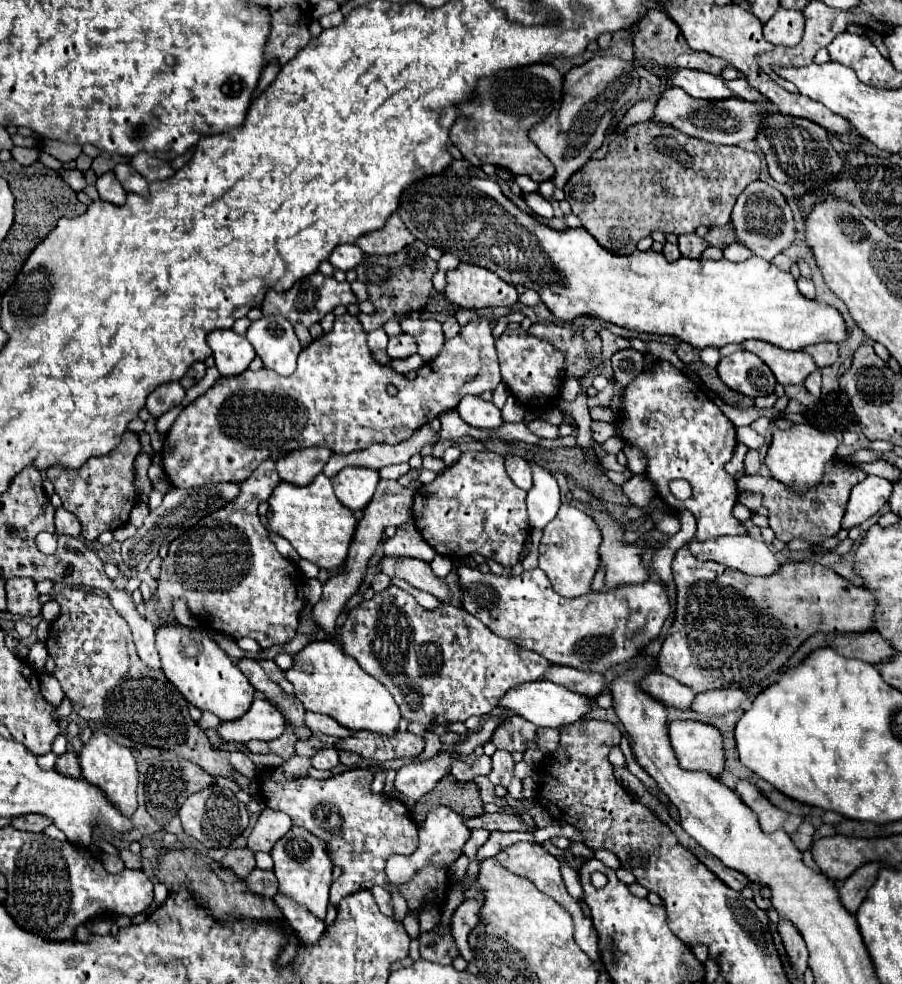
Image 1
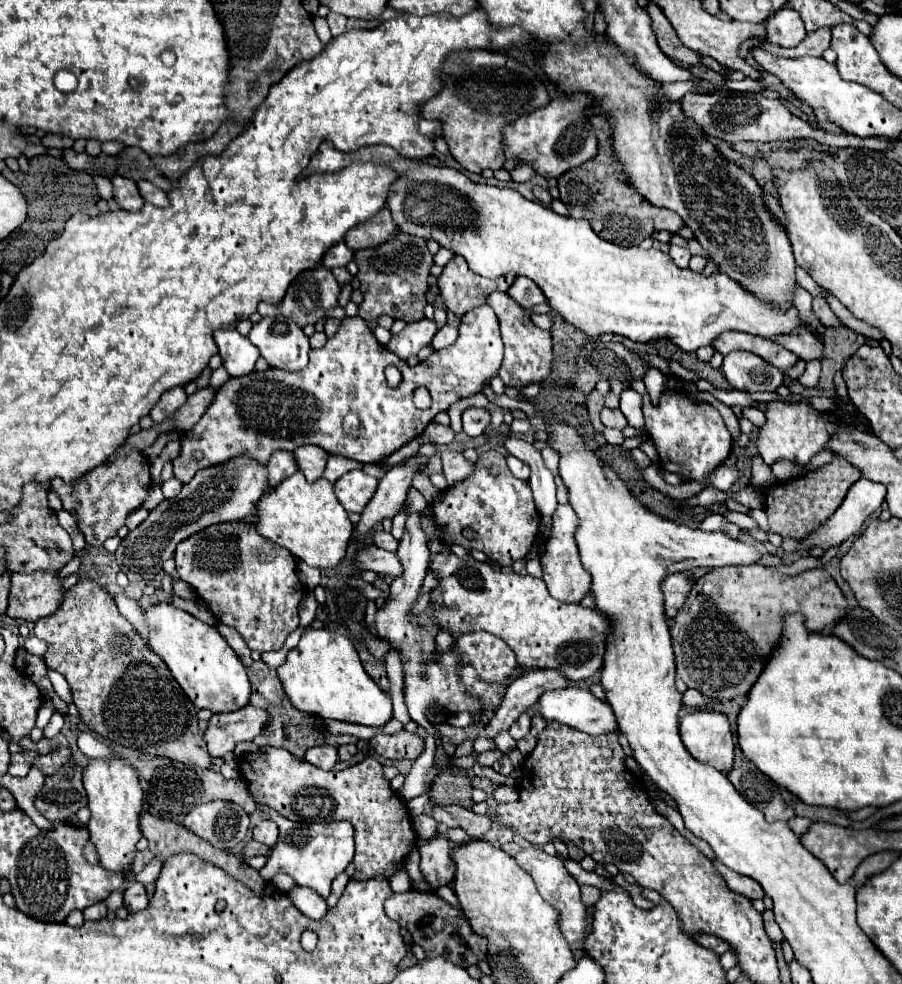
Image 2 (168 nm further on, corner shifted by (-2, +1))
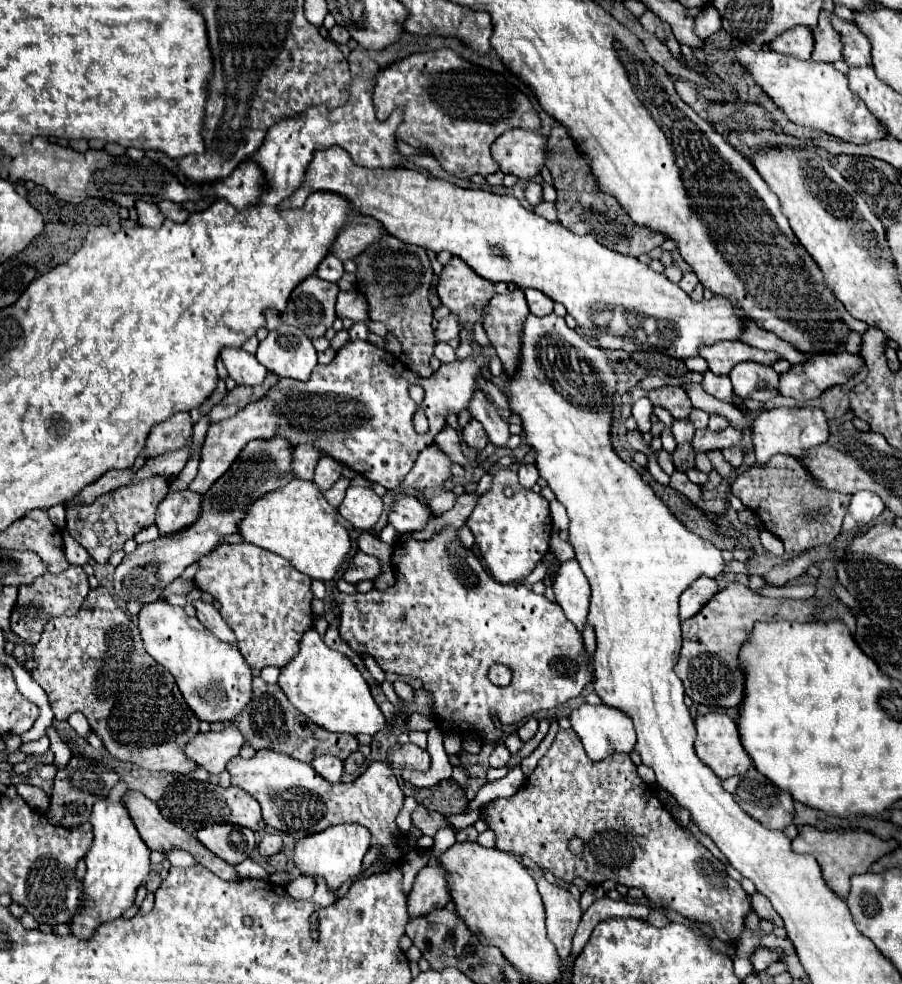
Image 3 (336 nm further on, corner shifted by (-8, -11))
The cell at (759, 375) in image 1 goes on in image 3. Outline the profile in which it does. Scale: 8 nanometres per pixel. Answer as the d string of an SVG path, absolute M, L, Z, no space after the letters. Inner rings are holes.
M738 363L730 371L734 393L742 399L754 399L760 403L772 401L778 397L780 375L762 363Z

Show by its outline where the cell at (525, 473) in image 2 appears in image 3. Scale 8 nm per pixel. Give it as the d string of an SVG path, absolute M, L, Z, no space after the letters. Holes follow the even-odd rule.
M520 465L518 469L518 477L520 477L520 485L526 489L532 489L538 481L538 469L534 465Z

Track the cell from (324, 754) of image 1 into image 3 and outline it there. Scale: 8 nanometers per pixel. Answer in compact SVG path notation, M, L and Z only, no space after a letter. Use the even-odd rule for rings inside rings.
M320 755L312 761L312 767L316 769L316 773L320 773L326 781L330 783L338 783L342 773L344 773L344 765L338 757L334 755Z

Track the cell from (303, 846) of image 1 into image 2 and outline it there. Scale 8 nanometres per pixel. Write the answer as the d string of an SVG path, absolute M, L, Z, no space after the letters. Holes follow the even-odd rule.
M268 813L278 829L280 839L276 847L272 849L268 863L260 869L260 876L271 880L278 873L288 873L296 885L312 887L320 897L328 899L332 879L342 873L348 863L354 857L354 829L348 821L332 821L332 823L294 823L290 819L284 819L278 813Z

